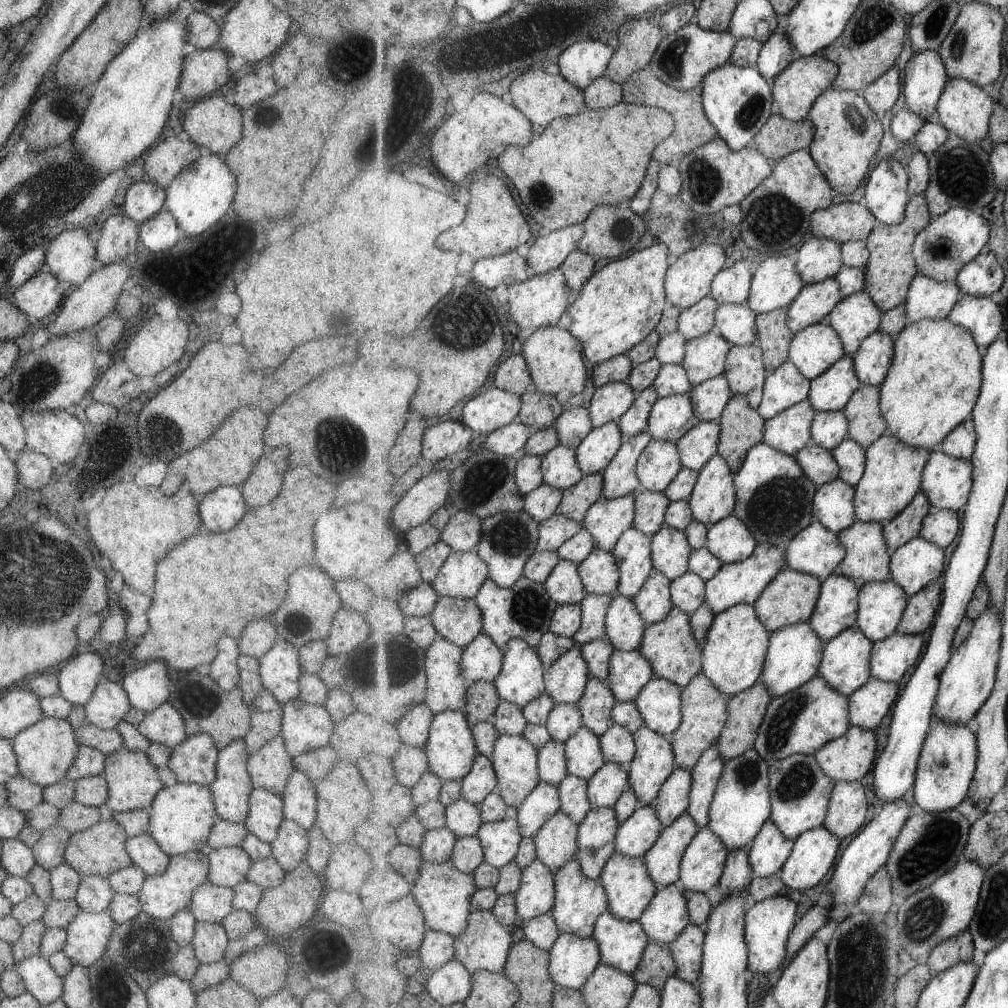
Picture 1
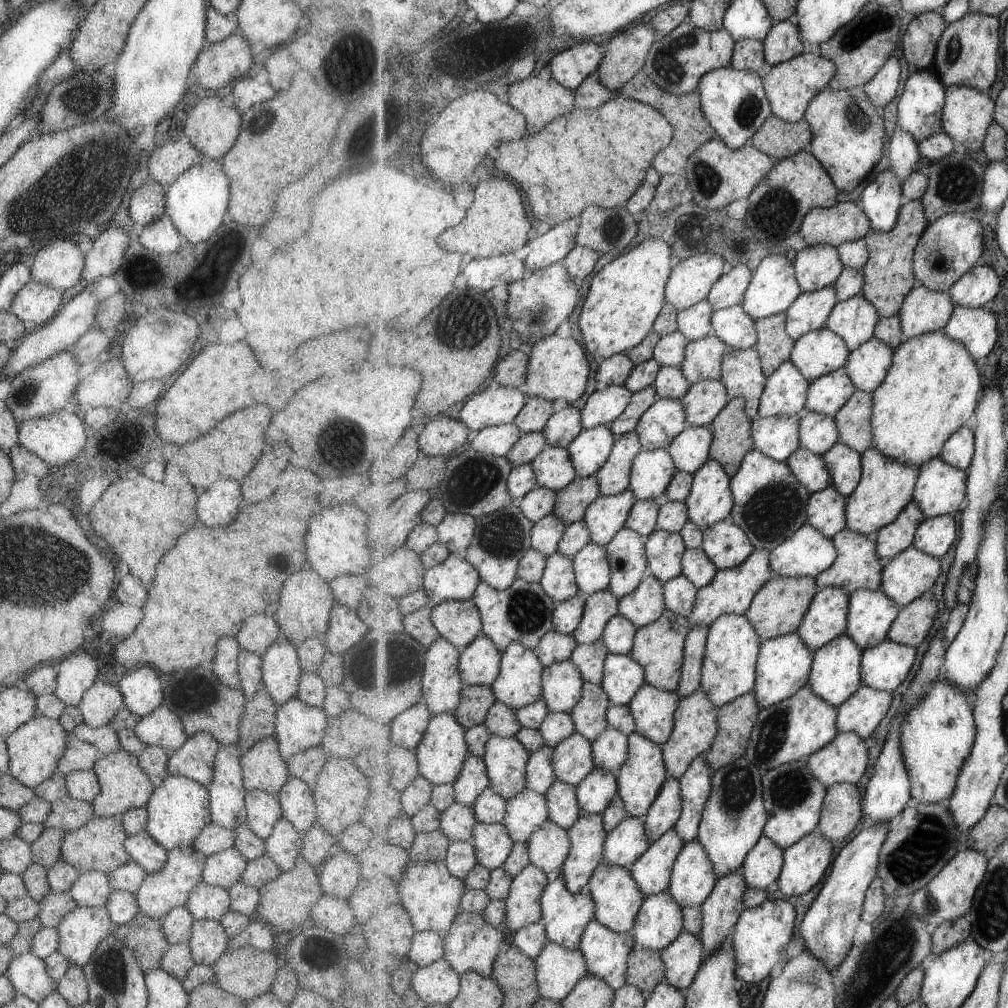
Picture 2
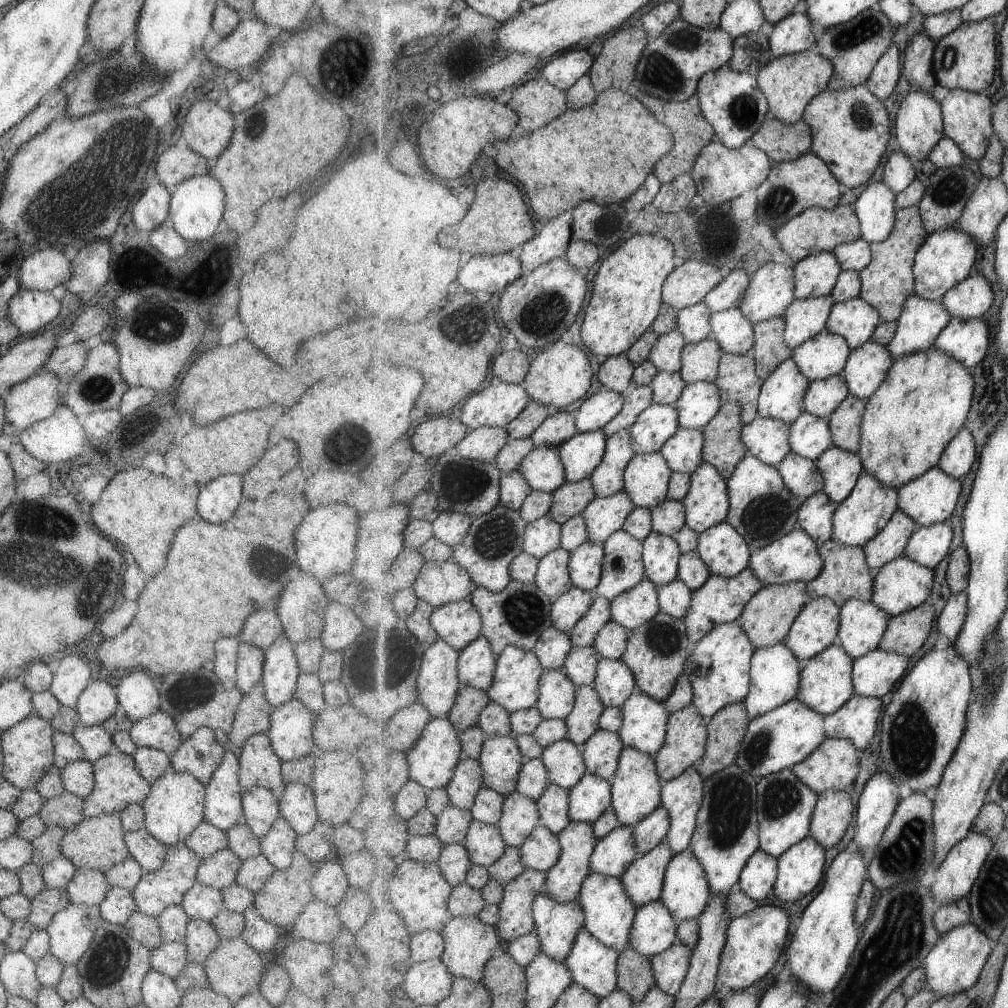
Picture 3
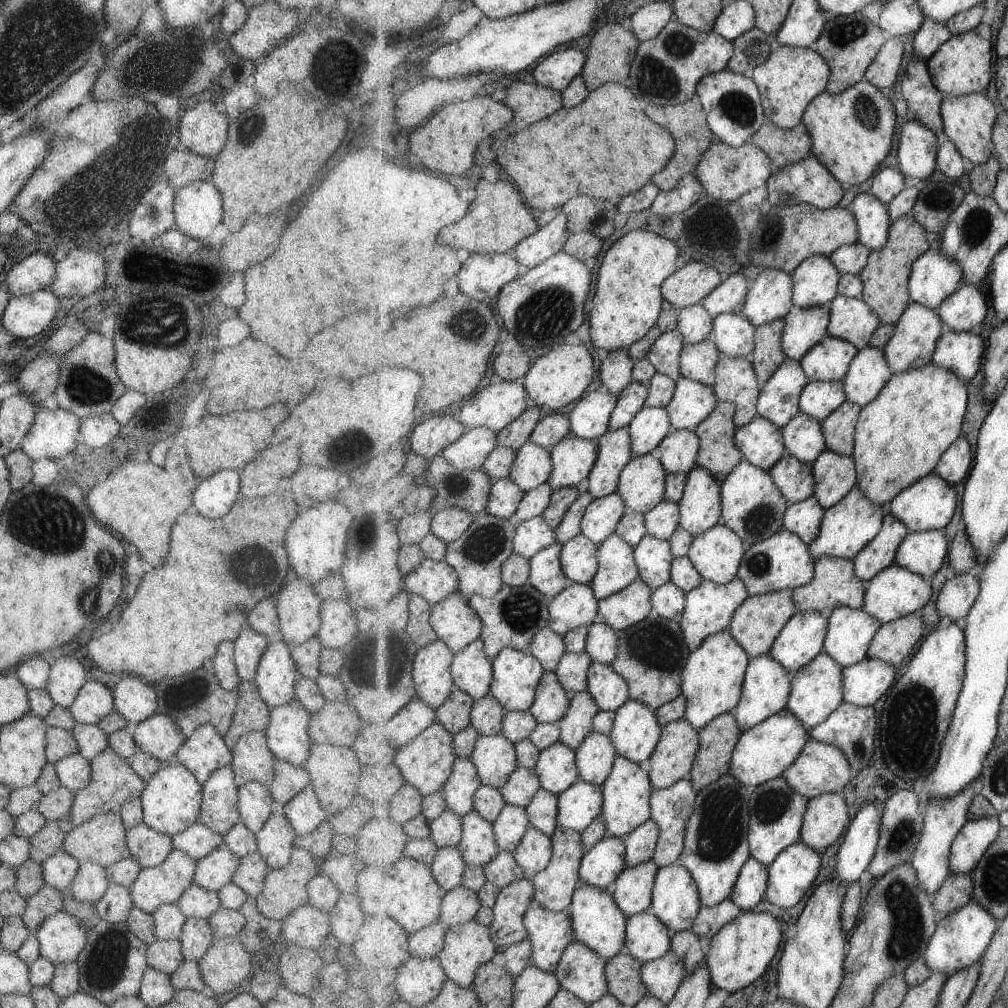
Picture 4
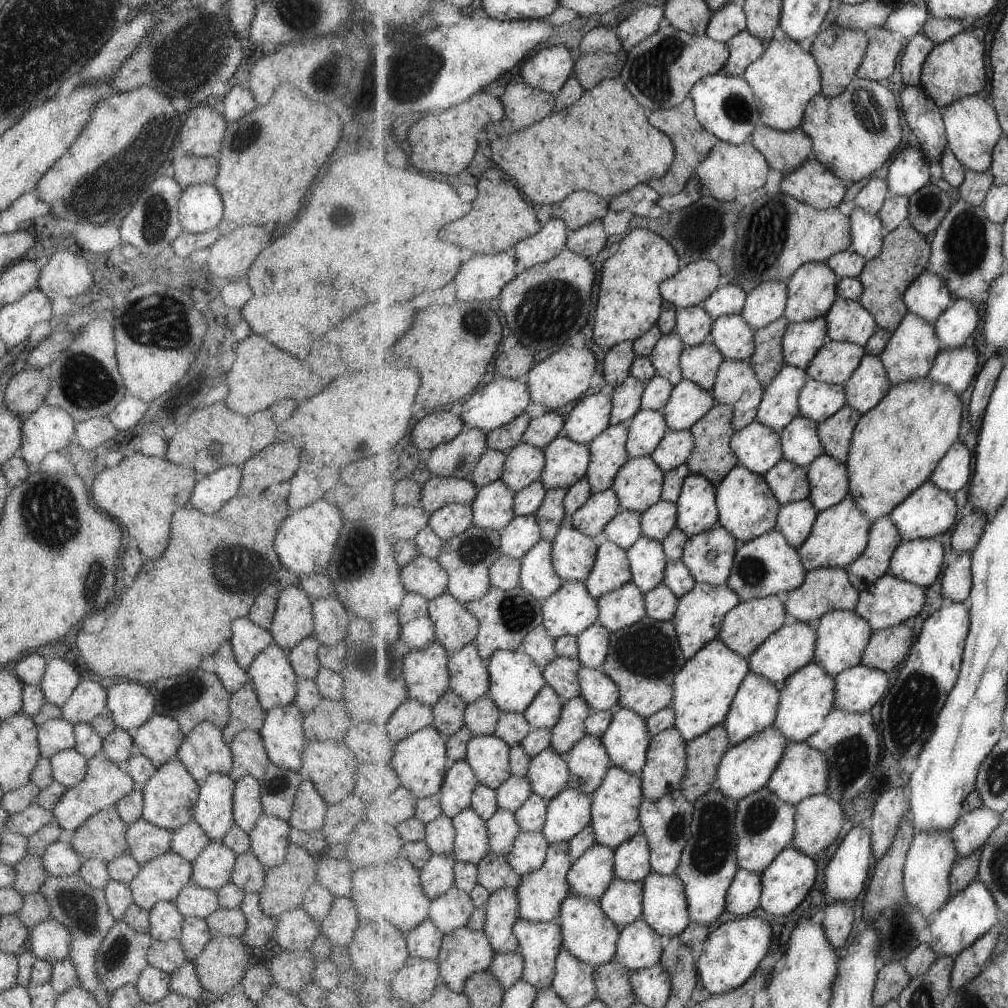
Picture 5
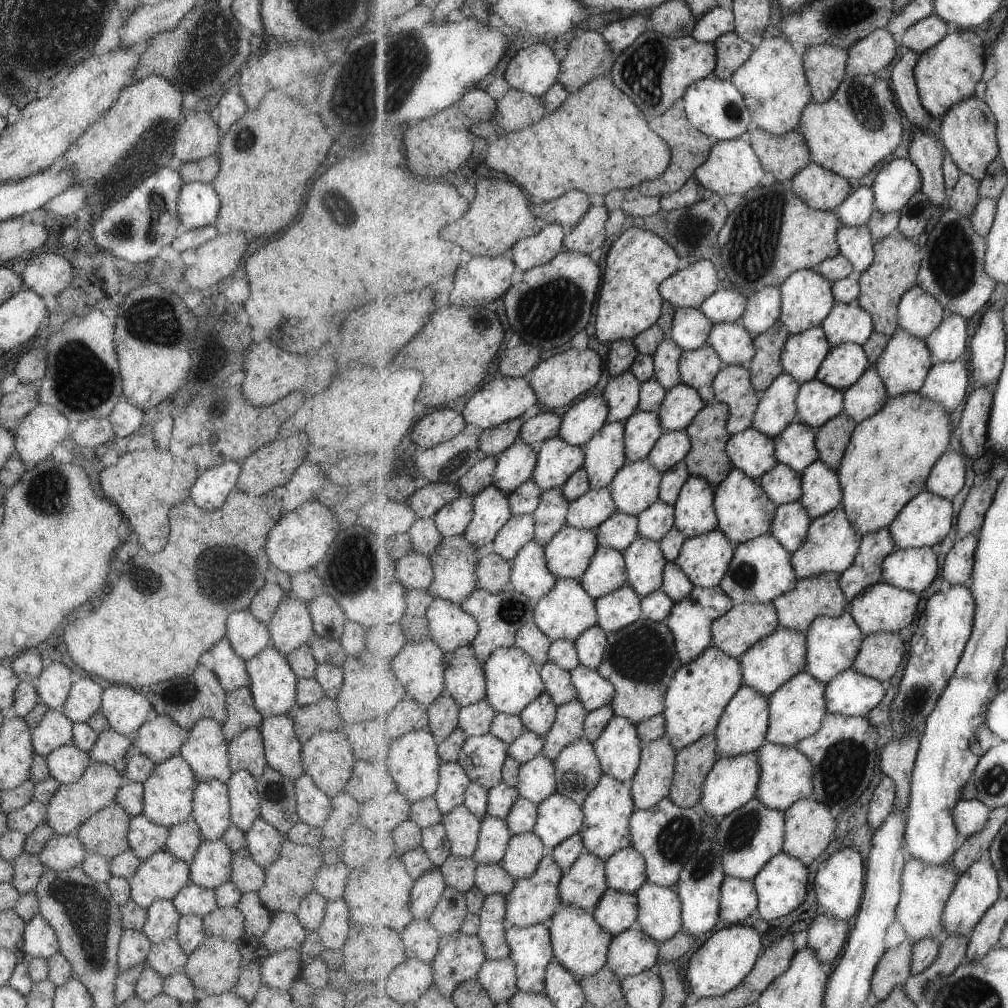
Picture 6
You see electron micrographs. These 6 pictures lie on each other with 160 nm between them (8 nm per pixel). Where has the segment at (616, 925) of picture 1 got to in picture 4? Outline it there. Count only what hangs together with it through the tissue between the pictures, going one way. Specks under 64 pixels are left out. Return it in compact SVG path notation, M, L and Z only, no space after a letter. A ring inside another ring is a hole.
M575 939L565 949L555 974L563 989L570 990L591 1006L610 994L607 964L608 960L603 955Z

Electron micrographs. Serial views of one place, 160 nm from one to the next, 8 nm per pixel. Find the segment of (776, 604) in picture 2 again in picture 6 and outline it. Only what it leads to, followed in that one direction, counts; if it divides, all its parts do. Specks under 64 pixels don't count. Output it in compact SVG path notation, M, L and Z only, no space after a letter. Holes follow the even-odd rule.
M773 601L737 604L727 614L713 621L713 646L717 646L728 655L739 659L740 656L747 653L756 642L762 641L765 637L773 634L780 626L778 610Z

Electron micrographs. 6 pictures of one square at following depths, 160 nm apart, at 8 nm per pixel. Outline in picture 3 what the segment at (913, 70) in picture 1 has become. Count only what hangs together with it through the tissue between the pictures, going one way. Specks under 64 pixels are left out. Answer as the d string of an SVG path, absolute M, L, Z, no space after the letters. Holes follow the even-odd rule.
M911 89L899 106L895 127L898 150L910 156L913 162L928 159L933 147L945 136L942 106L928 92Z

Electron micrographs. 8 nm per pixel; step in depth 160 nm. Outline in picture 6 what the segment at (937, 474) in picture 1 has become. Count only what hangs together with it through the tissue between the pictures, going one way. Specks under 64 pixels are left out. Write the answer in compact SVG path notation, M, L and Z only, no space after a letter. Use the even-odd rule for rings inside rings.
M925 489L912 501L909 501L909 504L897 515L888 529L892 532L899 549L936 548L947 538L953 524L955 524L955 510L953 510L951 499L943 498L933 491Z

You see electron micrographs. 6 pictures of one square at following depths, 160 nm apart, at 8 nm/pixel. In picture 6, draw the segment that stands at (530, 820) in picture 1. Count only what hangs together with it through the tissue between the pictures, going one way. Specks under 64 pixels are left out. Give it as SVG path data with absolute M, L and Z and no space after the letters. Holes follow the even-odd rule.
M486 816L482 820L480 844L474 856L478 864L500 863L506 855L513 835L507 819Z

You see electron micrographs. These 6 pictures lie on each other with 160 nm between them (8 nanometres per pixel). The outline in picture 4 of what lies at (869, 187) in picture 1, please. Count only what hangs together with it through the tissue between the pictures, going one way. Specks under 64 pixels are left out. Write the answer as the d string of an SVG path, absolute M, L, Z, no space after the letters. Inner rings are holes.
M866 192L859 193L847 207L856 216L860 242L873 251L885 248L893 221L888 204L873 193Z

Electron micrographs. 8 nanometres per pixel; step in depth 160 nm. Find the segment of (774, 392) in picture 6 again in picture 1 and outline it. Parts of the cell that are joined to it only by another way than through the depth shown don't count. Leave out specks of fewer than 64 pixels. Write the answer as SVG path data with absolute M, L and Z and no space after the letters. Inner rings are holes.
M790 360L770 373L764 386L764 400L758 411L766 420L775 418L790 406L804 401L810 395L812 381L801 374Z

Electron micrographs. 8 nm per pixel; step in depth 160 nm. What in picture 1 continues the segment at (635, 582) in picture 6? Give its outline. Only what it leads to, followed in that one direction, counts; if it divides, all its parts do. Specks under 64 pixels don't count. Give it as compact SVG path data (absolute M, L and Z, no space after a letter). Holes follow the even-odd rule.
M664 526L652 537L655 571L661 571L673 581L683 577L689 571L692 550L685 531Z

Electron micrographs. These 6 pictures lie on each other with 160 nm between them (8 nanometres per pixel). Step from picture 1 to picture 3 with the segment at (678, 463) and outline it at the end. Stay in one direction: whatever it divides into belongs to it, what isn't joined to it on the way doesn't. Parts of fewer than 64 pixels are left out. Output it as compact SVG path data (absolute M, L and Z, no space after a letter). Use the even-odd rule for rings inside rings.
M661 452L636 455L625 468L624 491L636 507L653 509L668 500L674 472Z

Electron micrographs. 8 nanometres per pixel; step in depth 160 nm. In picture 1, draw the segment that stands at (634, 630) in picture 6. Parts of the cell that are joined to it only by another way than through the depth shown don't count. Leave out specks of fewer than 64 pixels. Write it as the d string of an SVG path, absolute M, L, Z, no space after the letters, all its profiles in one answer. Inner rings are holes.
M677 605L664 621L648 626L639 649L641 654L652 662L652 669L657 677L669 679L681 688L685 688L697 675L703 674L703 646L696 639L692 627L692 615Z

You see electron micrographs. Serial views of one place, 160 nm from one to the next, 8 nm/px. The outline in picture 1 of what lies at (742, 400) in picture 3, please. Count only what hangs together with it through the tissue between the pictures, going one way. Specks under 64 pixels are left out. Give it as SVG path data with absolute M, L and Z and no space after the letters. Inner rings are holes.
M759 344L733 345L726 358L724 375L735 395L747 395L753 407L764 400L764 386L769 375L764 365L764 350Z

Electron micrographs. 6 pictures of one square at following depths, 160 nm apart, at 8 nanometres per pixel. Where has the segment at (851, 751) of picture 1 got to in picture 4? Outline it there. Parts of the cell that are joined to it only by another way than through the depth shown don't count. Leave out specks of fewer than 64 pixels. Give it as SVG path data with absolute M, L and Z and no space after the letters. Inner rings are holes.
M811 740L805 745L804 752L801 753L795 764L785 770L781 777L786 778L799 794L812 799L825 793L841 794L841 790L851 782L852 771L852 764L841 747Z

